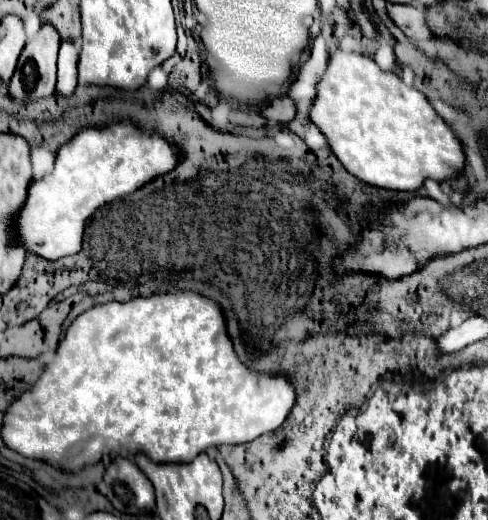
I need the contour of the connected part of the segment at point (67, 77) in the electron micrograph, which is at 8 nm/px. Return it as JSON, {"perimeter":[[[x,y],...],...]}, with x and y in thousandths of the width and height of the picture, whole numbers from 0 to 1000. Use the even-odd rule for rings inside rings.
{"perimeter":[[[129,77],[121,96],[121,135],[117,135],[117,177],[125,185],[141,185],[158,165],[158,115],[162,96],[154,77]]]}

